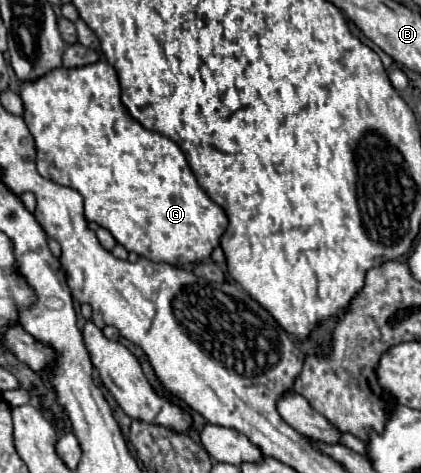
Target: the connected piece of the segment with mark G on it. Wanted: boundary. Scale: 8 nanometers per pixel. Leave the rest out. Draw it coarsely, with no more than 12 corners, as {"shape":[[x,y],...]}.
{"shape":[[100,59],[22,85],[38,173],[150,261],[228,227]]}

